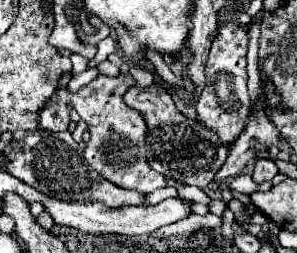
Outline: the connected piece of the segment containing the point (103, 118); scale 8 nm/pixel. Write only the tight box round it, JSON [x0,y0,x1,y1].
[38,74,166,194]

